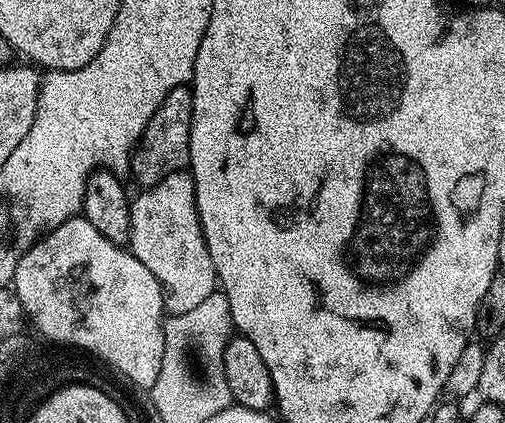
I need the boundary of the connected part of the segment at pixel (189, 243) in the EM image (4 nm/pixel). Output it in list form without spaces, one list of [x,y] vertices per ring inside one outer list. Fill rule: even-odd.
[[[184,170],[173,172],[138,195],[130,206],[129,249],[160,282],[163,309],[169,315],[188,313],[218,286],[196,210],[193,177]]]

